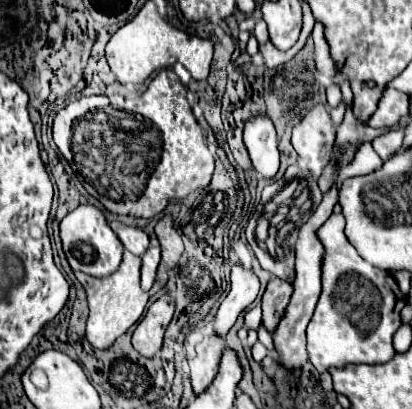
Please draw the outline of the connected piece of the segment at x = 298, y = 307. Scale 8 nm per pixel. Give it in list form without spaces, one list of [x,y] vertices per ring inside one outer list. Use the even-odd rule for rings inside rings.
[[[333,187],[327,195],[323,195],[321,205],[317,207],[317,211],[311,215],[311,219],[299,231],[299,241],[295,247],[295,253],[297,253],[297,265],[295,265],[297,275],[293,279],[295,291],[293,291],[293,297],[287,305],[283,319],[279,321],[279,327],[275,331],[271,331],[271,339],[275,345],[275,353],[277,353],[277,363],[283,365],[287,371],[303,369],[309,361],[307,351],[305,351],[305,327],[307,327],[307,323],[315,311],[315,305],[319,301],[319,295],[321,295],[321,257],[323,257],[323,245],[319,243],[315,229],[319,229],[327,221],[335,203],[337,203],[337,187]]]

